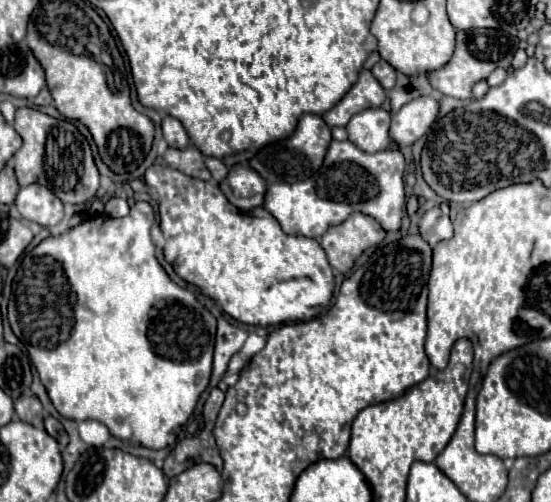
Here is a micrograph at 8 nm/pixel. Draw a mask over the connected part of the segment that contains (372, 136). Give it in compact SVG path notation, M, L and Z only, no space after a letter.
M368 108L350 118L346 124L348 140L364 152L380 152L390 148L390 114L382 108Z

